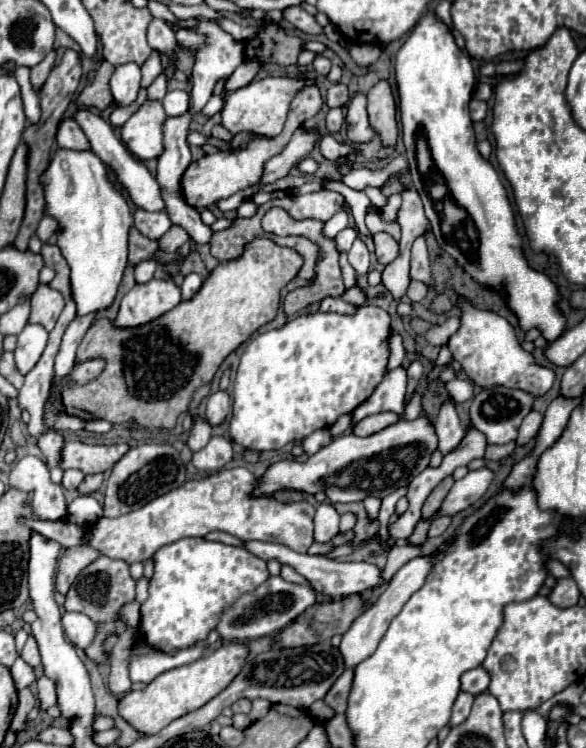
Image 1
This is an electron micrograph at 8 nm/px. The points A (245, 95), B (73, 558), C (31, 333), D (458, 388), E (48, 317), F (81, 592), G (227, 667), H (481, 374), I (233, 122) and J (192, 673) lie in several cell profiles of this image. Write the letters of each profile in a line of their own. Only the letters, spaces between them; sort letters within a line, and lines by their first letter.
A I
B
C
D
E
F
G J
H

